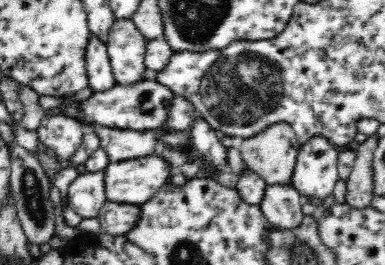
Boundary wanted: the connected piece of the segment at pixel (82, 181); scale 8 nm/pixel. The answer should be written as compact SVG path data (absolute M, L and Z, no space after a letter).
M102 171L79 174L69 186L67 207L82 219L98 218L106 202Z

